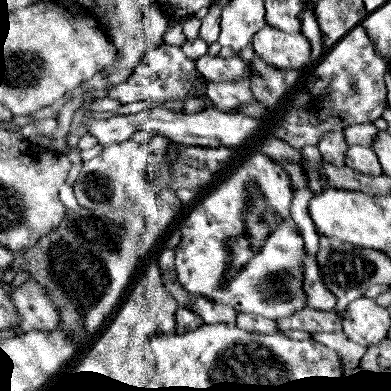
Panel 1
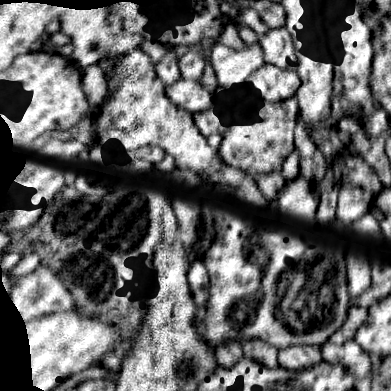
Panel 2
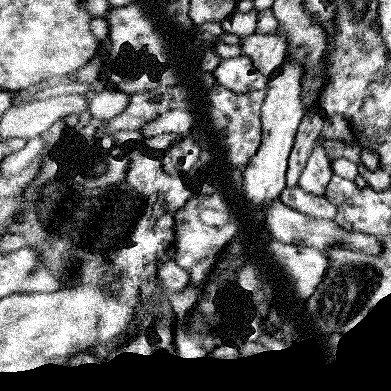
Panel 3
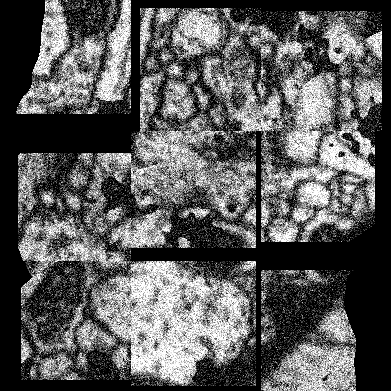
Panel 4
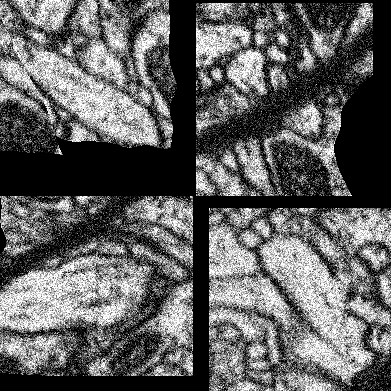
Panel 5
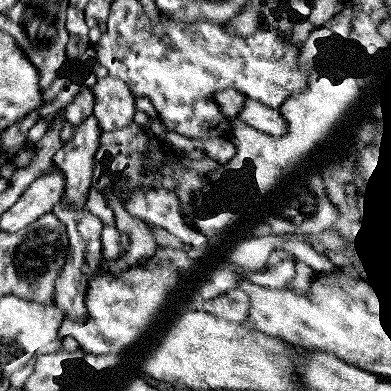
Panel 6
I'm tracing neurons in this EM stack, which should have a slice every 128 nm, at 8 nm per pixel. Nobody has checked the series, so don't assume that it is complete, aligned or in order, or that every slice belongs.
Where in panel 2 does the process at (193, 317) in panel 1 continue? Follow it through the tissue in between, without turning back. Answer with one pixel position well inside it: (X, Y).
(230, 353)

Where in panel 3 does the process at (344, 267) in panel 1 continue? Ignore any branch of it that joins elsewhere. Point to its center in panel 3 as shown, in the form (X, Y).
(358, 283)

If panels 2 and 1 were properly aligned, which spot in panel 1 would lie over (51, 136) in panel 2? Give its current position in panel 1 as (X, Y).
(61, 95)

